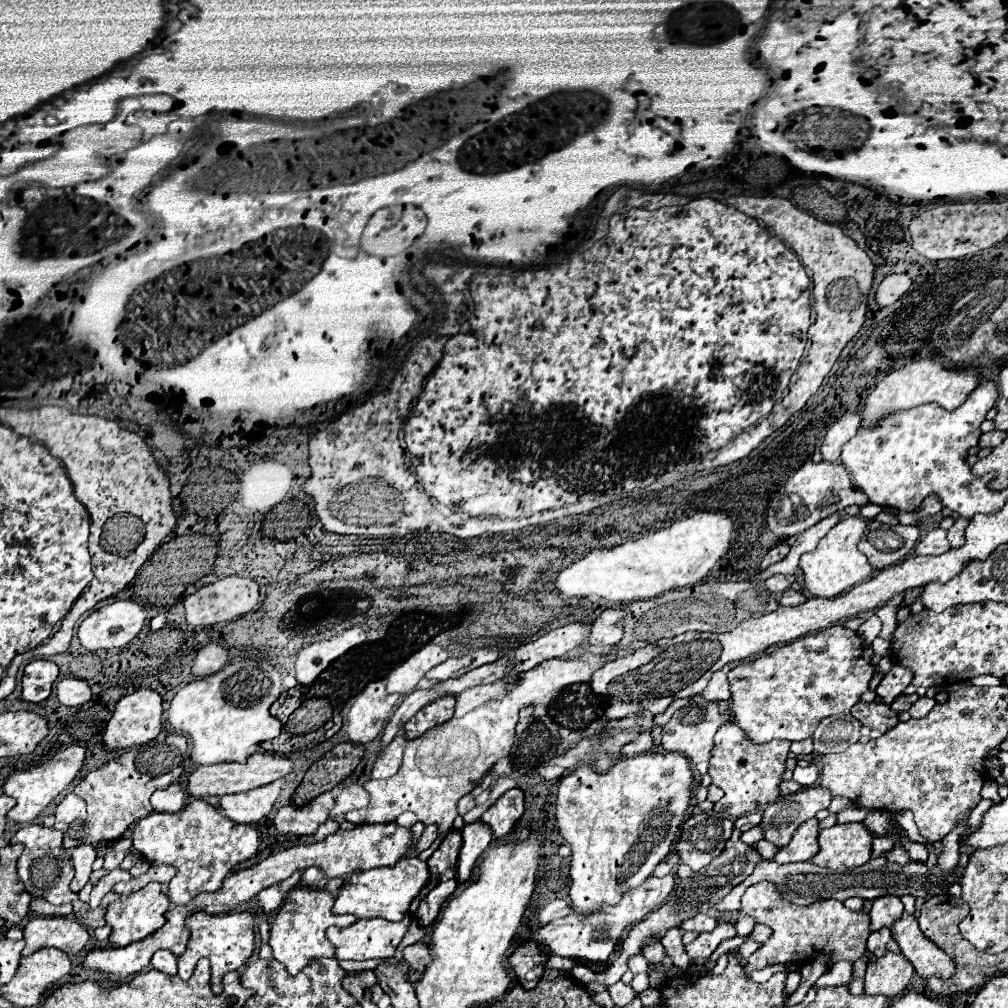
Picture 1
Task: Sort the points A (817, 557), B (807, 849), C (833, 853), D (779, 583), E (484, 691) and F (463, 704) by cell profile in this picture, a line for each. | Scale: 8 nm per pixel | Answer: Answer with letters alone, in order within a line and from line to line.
A
B
C
D
E F

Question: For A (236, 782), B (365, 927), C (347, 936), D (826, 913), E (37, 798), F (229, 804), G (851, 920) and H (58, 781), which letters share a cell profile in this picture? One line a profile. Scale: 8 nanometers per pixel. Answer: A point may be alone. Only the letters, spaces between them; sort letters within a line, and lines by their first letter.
A
B C
D G
E H
F

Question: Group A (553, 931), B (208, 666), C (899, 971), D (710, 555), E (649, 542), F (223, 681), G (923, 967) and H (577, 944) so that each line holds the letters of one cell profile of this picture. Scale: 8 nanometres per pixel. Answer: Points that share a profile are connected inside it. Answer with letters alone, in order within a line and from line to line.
A H
B
C
D E
F
G

